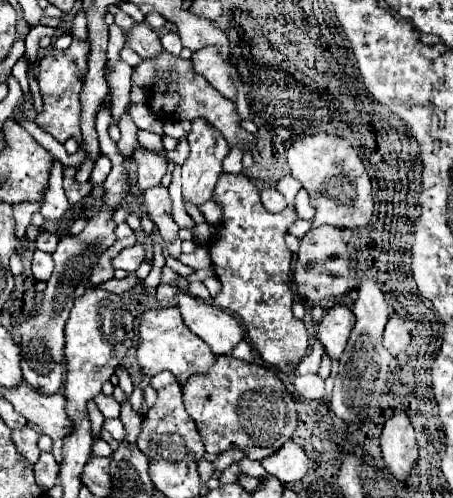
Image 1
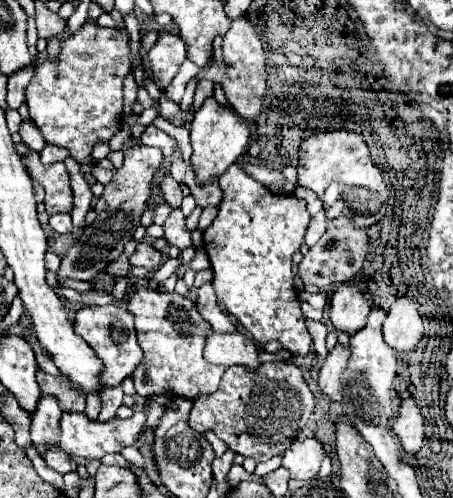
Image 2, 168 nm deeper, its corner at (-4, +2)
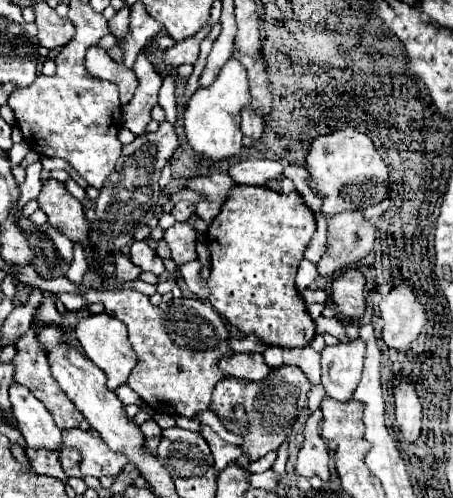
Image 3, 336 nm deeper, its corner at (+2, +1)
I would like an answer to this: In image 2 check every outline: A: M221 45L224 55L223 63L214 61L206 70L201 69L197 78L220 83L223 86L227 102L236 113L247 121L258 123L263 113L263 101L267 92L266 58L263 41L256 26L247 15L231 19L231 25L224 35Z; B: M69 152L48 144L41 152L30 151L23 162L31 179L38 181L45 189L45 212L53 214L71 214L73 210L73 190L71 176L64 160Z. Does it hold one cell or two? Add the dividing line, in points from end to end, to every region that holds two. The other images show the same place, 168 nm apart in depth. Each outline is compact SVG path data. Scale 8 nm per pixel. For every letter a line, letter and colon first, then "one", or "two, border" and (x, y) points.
A: one
B: two, border (39, 153), (39, 159), (45, 165), (55, 161), (62, 163)

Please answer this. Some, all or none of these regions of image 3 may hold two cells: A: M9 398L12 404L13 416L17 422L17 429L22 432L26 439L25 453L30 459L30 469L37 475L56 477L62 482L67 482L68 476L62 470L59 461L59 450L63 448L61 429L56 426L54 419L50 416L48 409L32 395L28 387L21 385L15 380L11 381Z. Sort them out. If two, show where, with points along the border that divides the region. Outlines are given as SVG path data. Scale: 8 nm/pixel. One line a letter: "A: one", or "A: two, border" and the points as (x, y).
A: two, border (26, 445), (34, 448), (44, 447), (58, 450)

